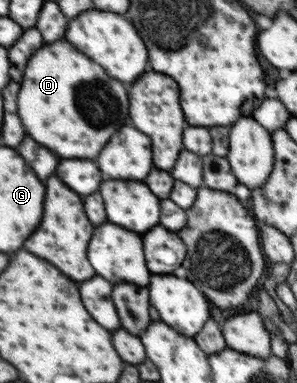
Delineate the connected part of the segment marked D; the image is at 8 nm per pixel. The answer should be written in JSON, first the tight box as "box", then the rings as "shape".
{"box":[17,40,132,158],"shape":[[[58,40],[54,44],[44,43],[30,57],[17,94],[18,118],[26,134],[30,134],[38,144],[48,146],[60,158],[96,158],[114,132],[122,126],[132,126],[126,100],[128,94],[122,82],[110,78],[98,64],[88,60],[86,54],[78,52],[78,48]]]}

